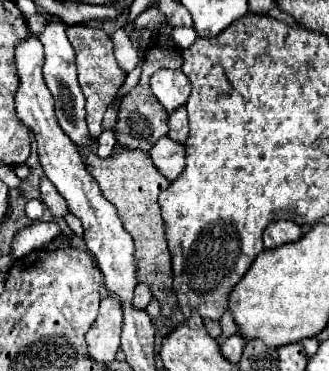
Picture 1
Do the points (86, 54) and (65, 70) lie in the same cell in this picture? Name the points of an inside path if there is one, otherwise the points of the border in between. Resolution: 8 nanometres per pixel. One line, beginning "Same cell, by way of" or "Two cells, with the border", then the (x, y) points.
Two cells, with the border (67, 26), (67, 38), (75, 49), (78, 81), (86, 98), (86, 121), (89, 132), (94, 139)

